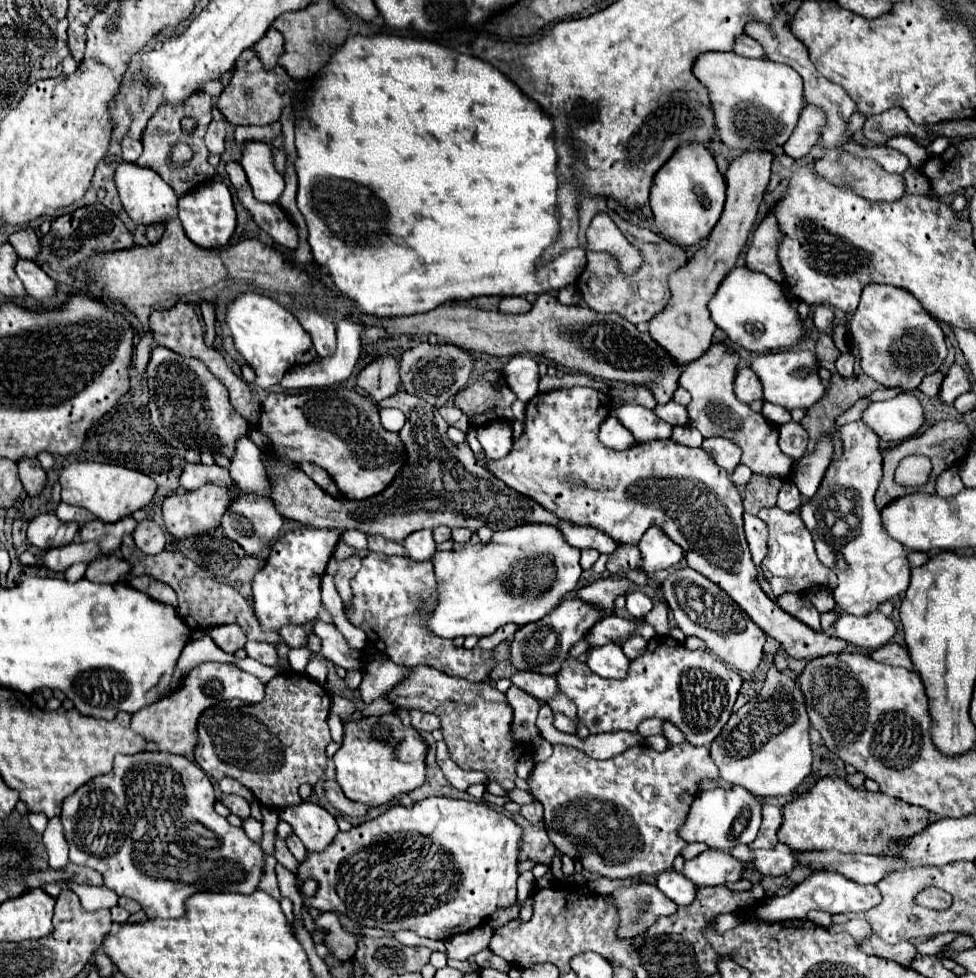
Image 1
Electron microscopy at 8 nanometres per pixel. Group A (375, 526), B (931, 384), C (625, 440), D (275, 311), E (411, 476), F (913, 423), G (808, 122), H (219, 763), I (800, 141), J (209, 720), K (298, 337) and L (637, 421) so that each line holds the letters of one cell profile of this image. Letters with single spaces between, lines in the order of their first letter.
A E
B
C
D K
F
G I
H J
L

